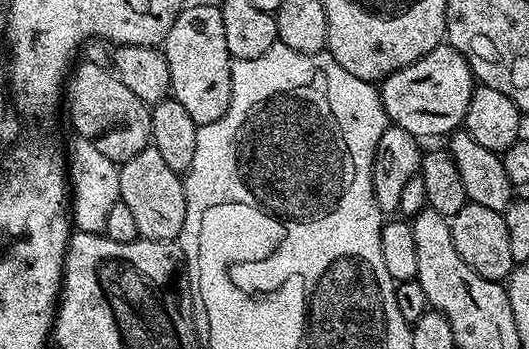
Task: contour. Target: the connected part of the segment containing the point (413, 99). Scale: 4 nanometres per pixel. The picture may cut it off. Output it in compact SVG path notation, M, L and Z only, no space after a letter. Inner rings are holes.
M440 45L425 53L425 57L382 80L379 96L388 120L394 126L426 141L434 135L450 136L463 127L463 119L467 116L476 86L476 77L465 57L450 45Z

